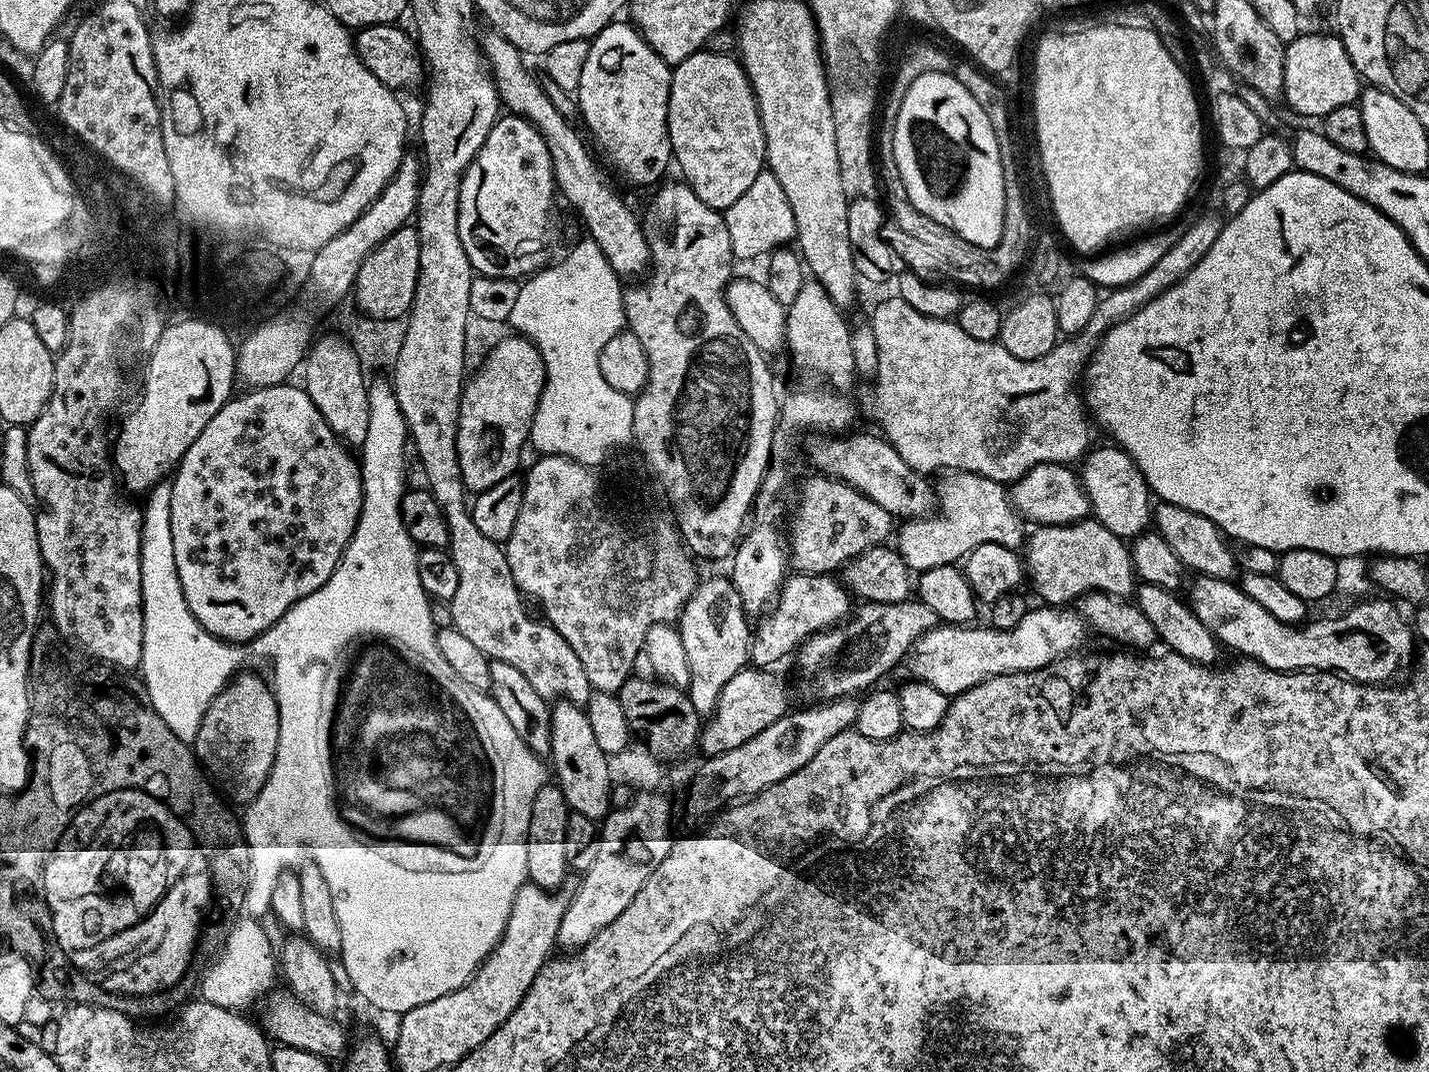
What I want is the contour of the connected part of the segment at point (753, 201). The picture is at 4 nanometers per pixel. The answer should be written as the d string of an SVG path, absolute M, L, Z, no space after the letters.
M767 168L760 171L753 185L742 194L733 206L724 210L724 221L730 235L733 257L737 261L758 255L769 255L778 244L789 242L795 237L796 222L789 199L782 190L778 178Z

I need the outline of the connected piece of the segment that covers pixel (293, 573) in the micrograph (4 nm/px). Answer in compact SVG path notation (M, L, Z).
M292 382L275 384L269 388L254 388L244 390L244 393L233 395L222 406L222 410L218 410L218 414L214 414L214 418L210 418L210 422L206 422L206 430L202 430L202 434L198 434L198 438L194 438L194 443L190 446L190 450L186 450L186 454L181 458L179 464L174 469L174 475L171 477L172 493L170 494L170 535L174 538L174 566L178 570L178 582L182 582L182 594L186 598L186 606L190 606L190 610L194 614L194 618L198 618L198 622L210 634L214 634L219 640L230 640L233 642L251 642L265 632L270 626L274 626L274 622L278 622L278 618L282 618L282 614L286 614L286 610L290 610L290 606L294 606L302 598L306 598L310 594L314 594L314 590L318 590L330 578L330 574L334 574L334 570L340 564L342 554L347 550L350 538L356 533L356 523L360 517L362 510L362 478L360 477L360 462L355 455L352 456L348 452L349 449L336 437L334 430L326 422L326 418L322 418L322 414L318 410L318 406L314 406L314 402L310 402L307 392L303 387L292 385Z

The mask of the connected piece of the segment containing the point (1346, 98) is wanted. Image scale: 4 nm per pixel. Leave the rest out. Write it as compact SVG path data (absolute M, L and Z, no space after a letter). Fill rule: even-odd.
M1302 34L1284 45L1284 90L1285 100L1300 116L1323 118L1338 106L1356 104L1362 91L1362 77L1354 70L1350 54L1346 54L1344 41L1335 34L1308 36Z

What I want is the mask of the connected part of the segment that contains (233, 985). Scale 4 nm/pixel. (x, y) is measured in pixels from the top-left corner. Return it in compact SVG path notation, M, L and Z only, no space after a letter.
M243 918L244 920L240 920L237 922L236 925L233 926L232 929L228 932L228 937L224 940L224 949L220 952L220 957L217 958L216 961L213 962L212 965L208 968L208 973L205 974L204 977L200 980L200 992L199 995L205 1000L206 1002L210 1002L214 1006L222 1006L223 1008L231 1008L233 1010L244 1010L244 1007L247 1006L248 1000L252 1000L255 996L260 996L263 992L268 992L272 988L272 983L275 980L278 980L278 956L277 953L274 951L274 944L272 948L272 940L268 937L268 932L266 929L263 928L261 921L256 918Z

